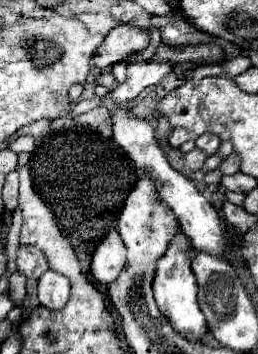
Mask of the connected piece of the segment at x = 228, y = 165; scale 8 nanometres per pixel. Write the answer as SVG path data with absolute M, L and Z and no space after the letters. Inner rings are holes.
M229 155L227 159L223 159L223 163L219 165L219 171L223 175L233 175L239 171L239 157L237 155Z

